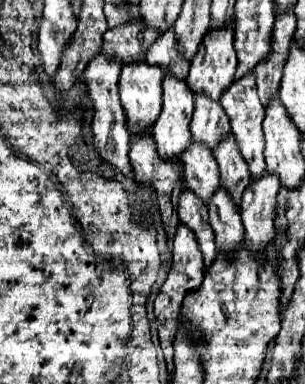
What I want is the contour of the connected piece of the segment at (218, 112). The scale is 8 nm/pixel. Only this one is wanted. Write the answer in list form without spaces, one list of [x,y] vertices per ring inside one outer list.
[[[203,93],[195,95],[195,113],[191,119],[193,141],[215,149],[225,135],[229,135],[229,119],[223,107]]]

